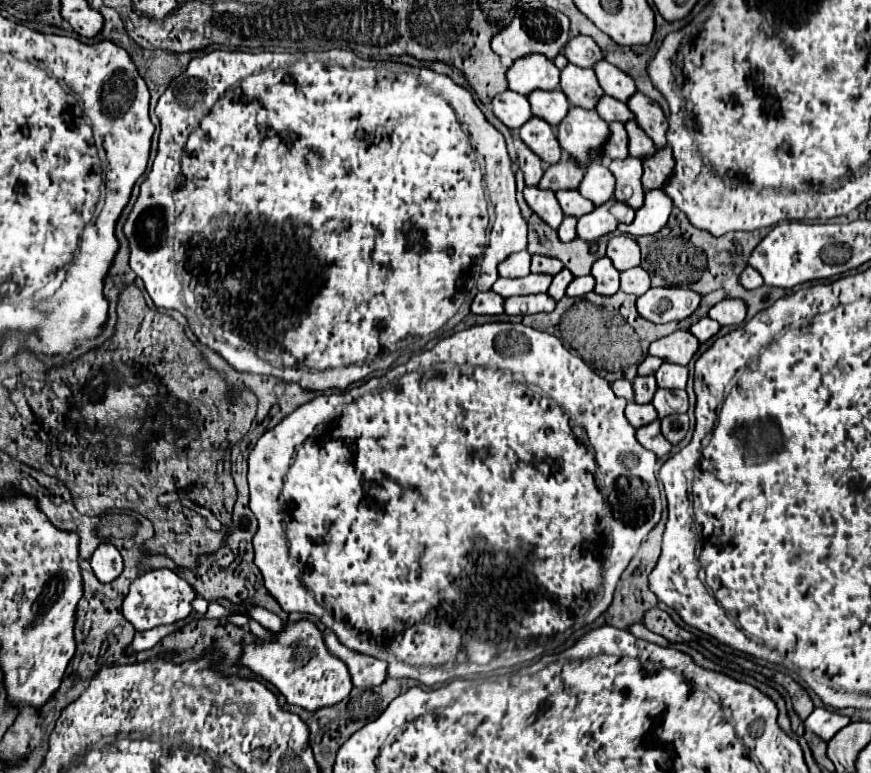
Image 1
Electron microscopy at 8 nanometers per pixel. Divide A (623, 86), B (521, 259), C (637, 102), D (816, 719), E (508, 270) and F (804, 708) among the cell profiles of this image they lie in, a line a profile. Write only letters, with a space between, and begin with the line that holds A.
A
B E
C
D
F

